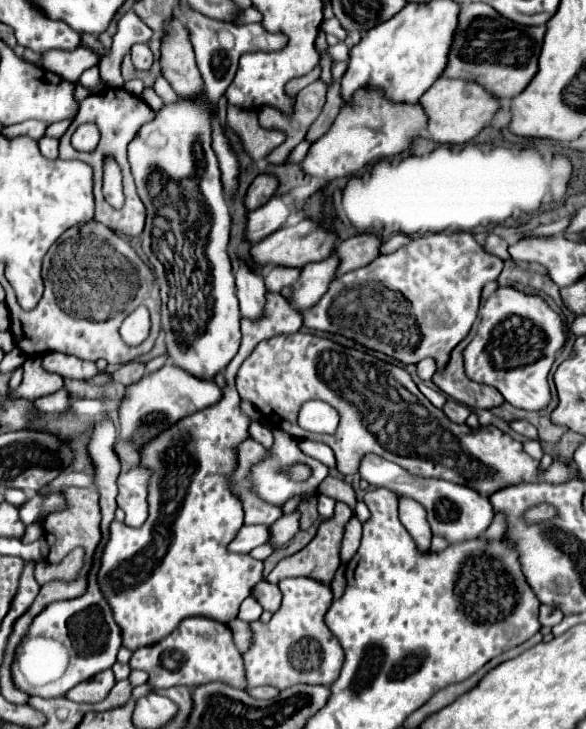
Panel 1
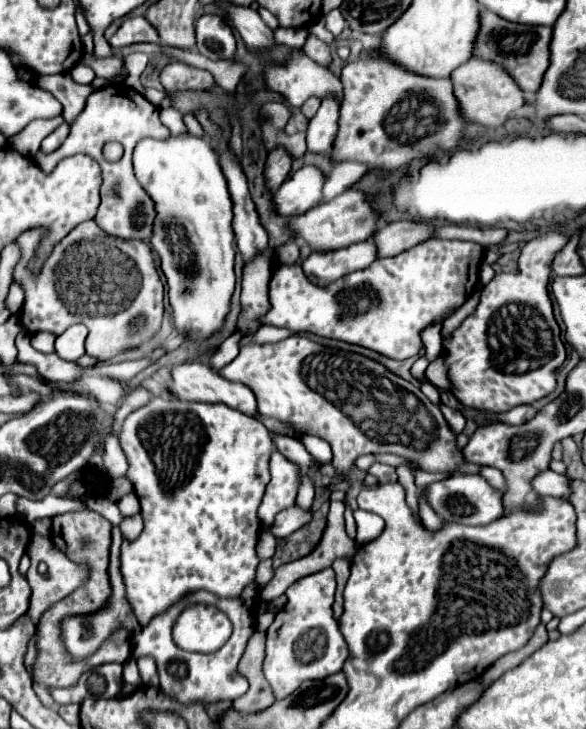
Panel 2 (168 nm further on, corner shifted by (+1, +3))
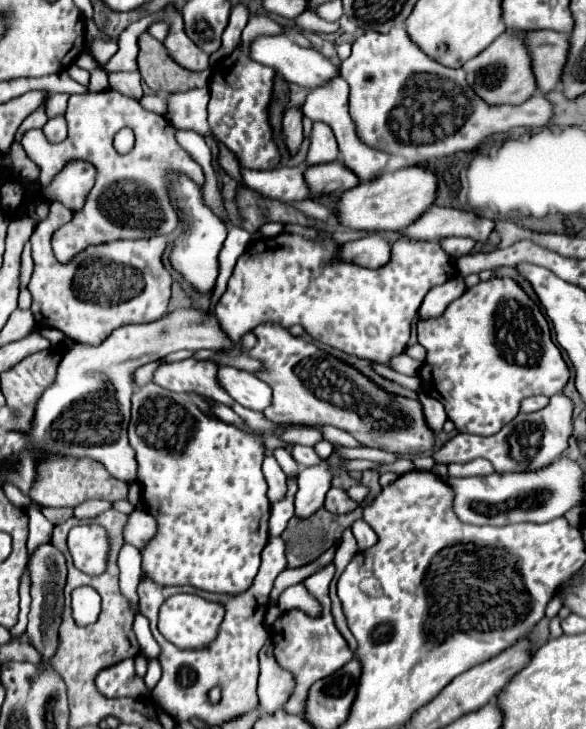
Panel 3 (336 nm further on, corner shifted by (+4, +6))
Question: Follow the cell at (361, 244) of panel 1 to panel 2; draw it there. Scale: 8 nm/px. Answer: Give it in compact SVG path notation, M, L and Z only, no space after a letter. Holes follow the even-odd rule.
M396 221L380 227L374 235L374 243L380 247L380 257L392 257L400 251L416 247L416 243L424 243L434 237L434 227L430 233L428 223L420 221Z

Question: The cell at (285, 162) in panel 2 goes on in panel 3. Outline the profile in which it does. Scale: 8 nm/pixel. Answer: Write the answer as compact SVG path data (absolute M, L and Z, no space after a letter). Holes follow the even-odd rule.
M291 108L283 116L283 140L285 140L285 146L287 146L291 156L297 154L297 150L299 150L299 146L303 142L301 118L303 118L303 112L297 110L297 108Z

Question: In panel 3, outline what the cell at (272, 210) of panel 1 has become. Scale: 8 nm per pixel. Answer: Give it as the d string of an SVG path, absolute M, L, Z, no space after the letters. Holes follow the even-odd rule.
M339 162L307 166L303 170L305 184L313 196L333 196L359 184L357 176Z

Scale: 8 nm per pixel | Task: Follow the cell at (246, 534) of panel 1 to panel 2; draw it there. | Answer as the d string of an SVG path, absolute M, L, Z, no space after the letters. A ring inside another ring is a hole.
M296 503L284 511L280 511L280 515L276 515L276 521L272 525L272 533L280 539L284 535L292 535L294 531L298 531L300 527L304 527L306 523L312 521L312 511L310 509L302 509Z

